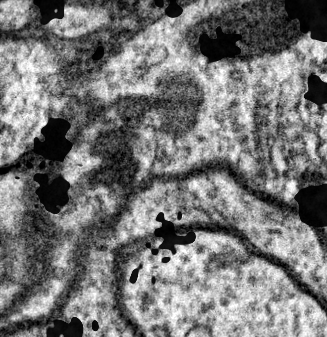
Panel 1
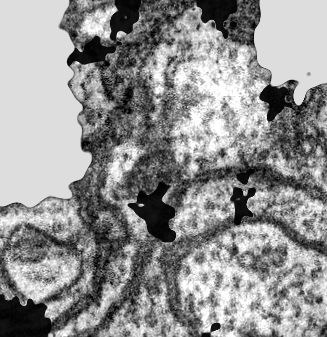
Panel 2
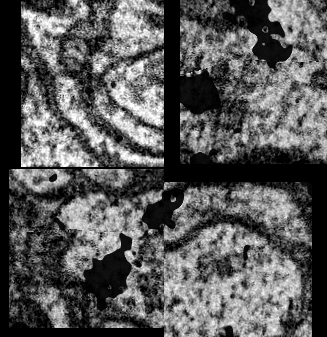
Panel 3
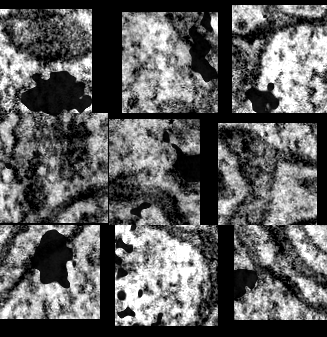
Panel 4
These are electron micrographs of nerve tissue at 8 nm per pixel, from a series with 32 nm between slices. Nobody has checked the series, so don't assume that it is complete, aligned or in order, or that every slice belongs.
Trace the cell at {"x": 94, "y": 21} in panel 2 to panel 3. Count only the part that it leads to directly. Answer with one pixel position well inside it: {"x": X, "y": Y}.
{"x": 44, "y": 176}

